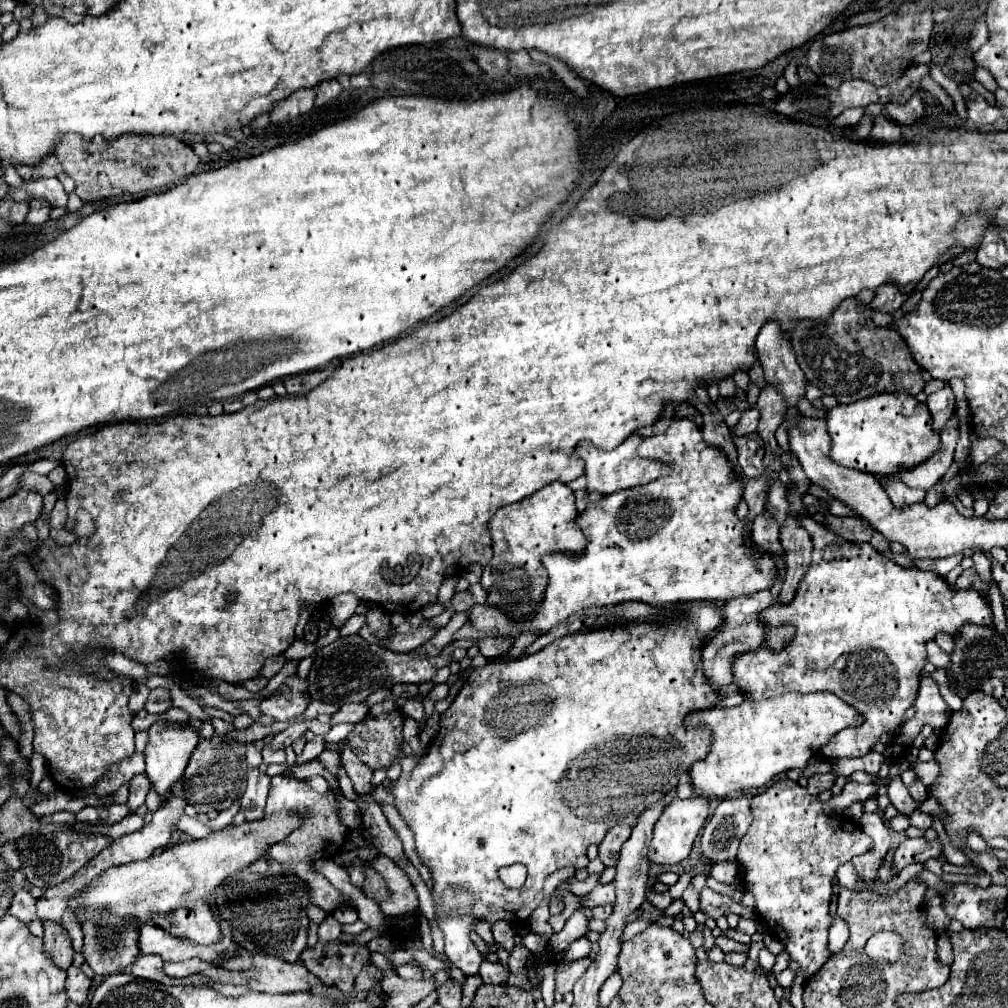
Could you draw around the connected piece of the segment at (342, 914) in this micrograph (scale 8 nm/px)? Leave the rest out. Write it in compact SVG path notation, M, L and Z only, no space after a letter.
M342 907L340 911L338 911L338 909L334 911L334 917L336 917L342 925L346 925L346 923L354 923L354 921L358 919L358 913L356 913L354 909L350 909L350 907Z

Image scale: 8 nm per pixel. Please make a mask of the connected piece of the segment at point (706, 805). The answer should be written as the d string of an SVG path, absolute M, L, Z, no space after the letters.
M688 797L688 799L672 799L672 803L664 809L660 815L656 827L654 827L654 837L648 849L648 859L658 865L672 865L680 863L690 855L692 843L698 837L702 825L708 819L708 809L710 809L710 799L708 797Z

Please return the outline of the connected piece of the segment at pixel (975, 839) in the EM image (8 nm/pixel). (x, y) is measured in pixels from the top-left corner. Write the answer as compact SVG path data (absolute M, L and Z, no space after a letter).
M975 832L967 836L967 844L975 853L991 854L992 848L986 845L986 842Z

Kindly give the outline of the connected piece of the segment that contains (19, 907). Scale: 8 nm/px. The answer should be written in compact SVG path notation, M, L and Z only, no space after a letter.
M18 889L18 893L14 895L14 901L10 905L10 913L16 919L24 921L26 925L30 921L34 921L36 919L36 899L32 897L32 893L26 889Z

